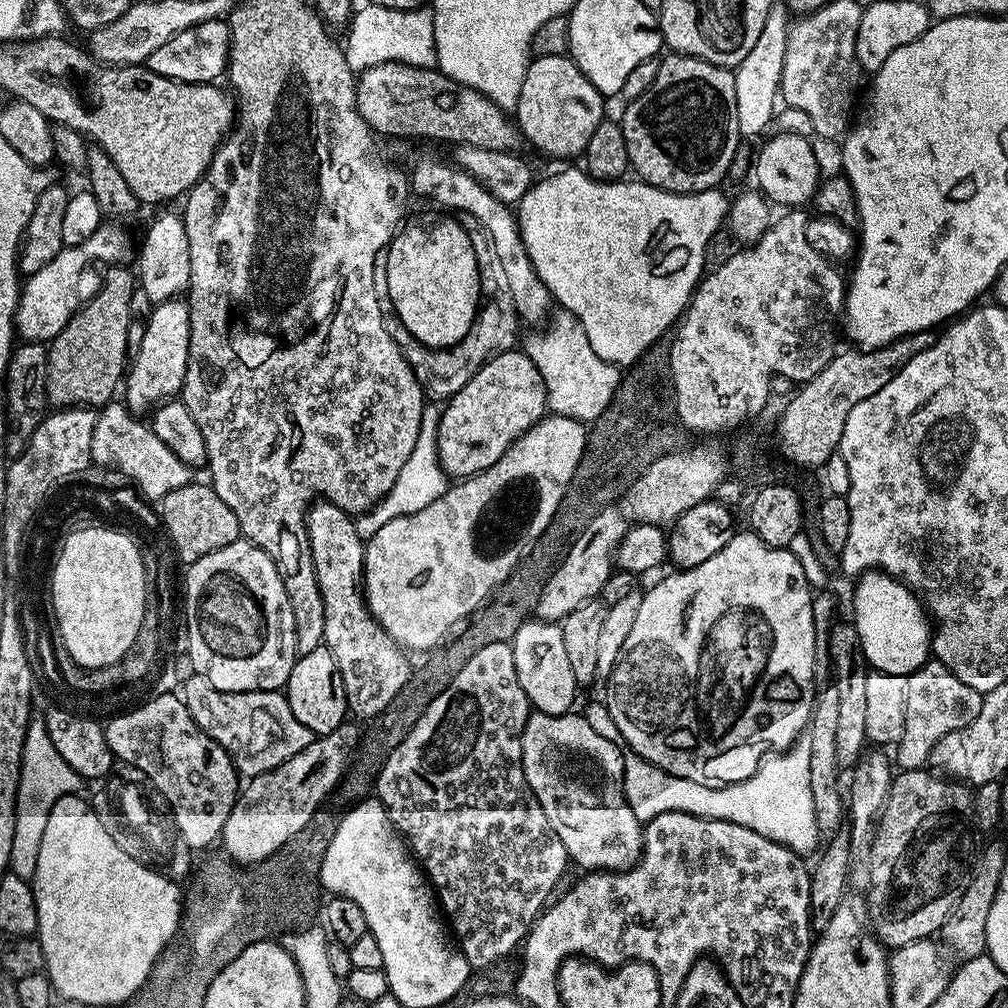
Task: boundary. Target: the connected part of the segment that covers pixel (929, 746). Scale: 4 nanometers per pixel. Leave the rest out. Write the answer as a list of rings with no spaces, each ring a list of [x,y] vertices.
[[[935,658],[929,659],[928,663],[923,664],[921,668],[916,669],[908,677],[908,685],[906,686],[906,730],[902,733],[899,744],[895,745],[895,763],[897,765],[900,763],[899,767],[904,770],[924,768],[928,764],[934,746],[938,746],[938,742],[942,742],[942,738],[946,738],[946,734],[954,734],[954,730],[965,728],[967,724],[974,722],[974,718],[978,718],[978,710],[982,710],[983,701],[984,697],[978,690],[966,686],[966,682],[962,682],[962,678],[955,676],[945,664],[940,663]]]

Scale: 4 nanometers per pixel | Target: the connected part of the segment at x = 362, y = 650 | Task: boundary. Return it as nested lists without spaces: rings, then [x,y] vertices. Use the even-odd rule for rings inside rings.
[[[316,502],[309,507],[306,523],[314,574],[318,578],[318,590],[326,610],[323,647],[328,648],[330,654],[334,654],[334,662],[338,662],[349,713],[353,717],[379,717],[408,681],[409,657],[368,612],[364,599],[365,541],[356,533],[355,519],[338,506]]]

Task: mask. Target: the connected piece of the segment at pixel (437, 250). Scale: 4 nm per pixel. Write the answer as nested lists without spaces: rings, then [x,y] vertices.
[[[440,210],[432,211],[436,212],[424,212],[412,221],[409,219],[393,236],[382,260],[382,284],[383,287],[384,284],[388,287],[386,300],[387,303],[388,300],[392,303],[401,326],[418,343],[425,344],[428,350],[443,350],[462,342],[462,338],[466,338],[466,334],[472,329],[472,323],[478,318],[482,308],[480,264],[476,261],[478,253],[472,245],[467,227],[463,223],[459,224],[455,215],[445,214]]]

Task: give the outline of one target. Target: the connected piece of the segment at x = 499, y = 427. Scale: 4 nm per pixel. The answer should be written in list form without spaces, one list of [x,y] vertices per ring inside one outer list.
[[[503,350],[496,353],[491,360],[487,360],[480,369],[470,378],[462,390],[451,393],[449,402],[440,412],[440,425],[436,431],[436,445],[440,467],[452,478],[467,478],[477,476],[482,470],[494,466],[502,454],[516,439],[529,432],[544,415],[548,407],[547,388],[543,384],[542,374],[531,361],[524,350],[512,352]]]

